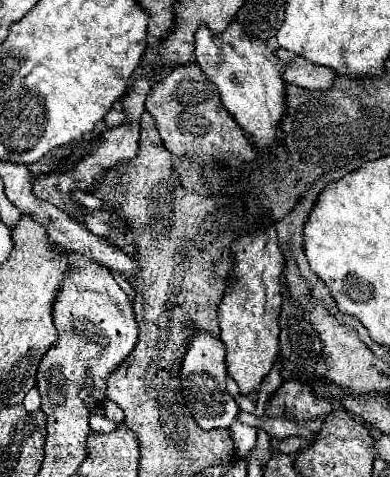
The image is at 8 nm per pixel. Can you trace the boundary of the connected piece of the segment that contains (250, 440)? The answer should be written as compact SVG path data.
M234 423L230 427L232 441L234 441L235 454L239 458L247 457L257 445L257 433L254 427L244 423Z

